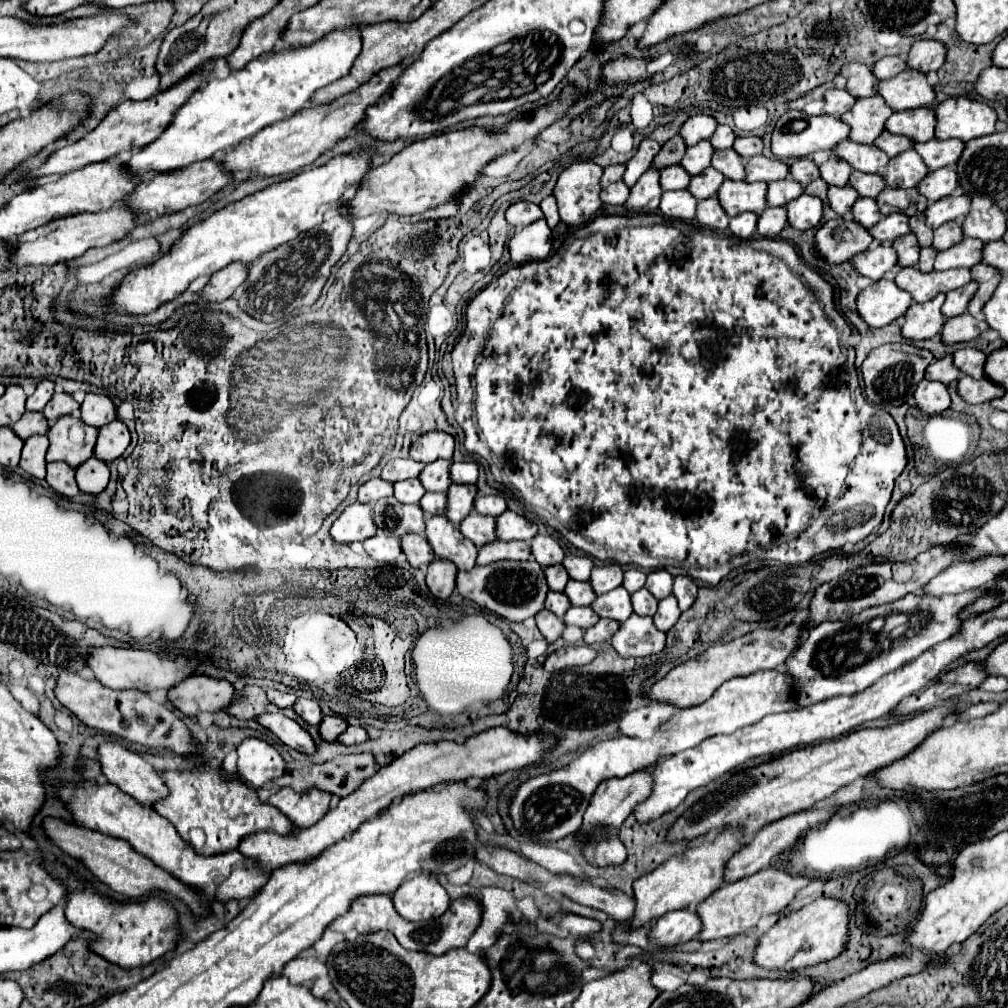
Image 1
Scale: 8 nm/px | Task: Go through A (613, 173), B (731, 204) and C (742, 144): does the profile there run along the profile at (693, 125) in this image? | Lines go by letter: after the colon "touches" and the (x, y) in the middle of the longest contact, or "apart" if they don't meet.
A: apart
B: apart
C: apart

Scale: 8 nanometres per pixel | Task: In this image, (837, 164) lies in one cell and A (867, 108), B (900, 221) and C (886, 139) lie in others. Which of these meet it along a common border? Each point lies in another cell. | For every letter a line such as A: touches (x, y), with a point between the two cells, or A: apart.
A: apart
B: apart
C: apart

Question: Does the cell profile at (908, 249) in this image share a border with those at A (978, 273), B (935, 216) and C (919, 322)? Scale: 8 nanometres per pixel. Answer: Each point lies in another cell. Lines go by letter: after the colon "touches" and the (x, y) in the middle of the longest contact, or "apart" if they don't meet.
A: apart
B: apart
C: apart

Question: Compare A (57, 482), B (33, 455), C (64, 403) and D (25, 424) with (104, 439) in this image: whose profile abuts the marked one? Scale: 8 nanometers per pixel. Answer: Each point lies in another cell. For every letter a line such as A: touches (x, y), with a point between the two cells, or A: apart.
A: apart
B: apart
C: apart
D: apart

